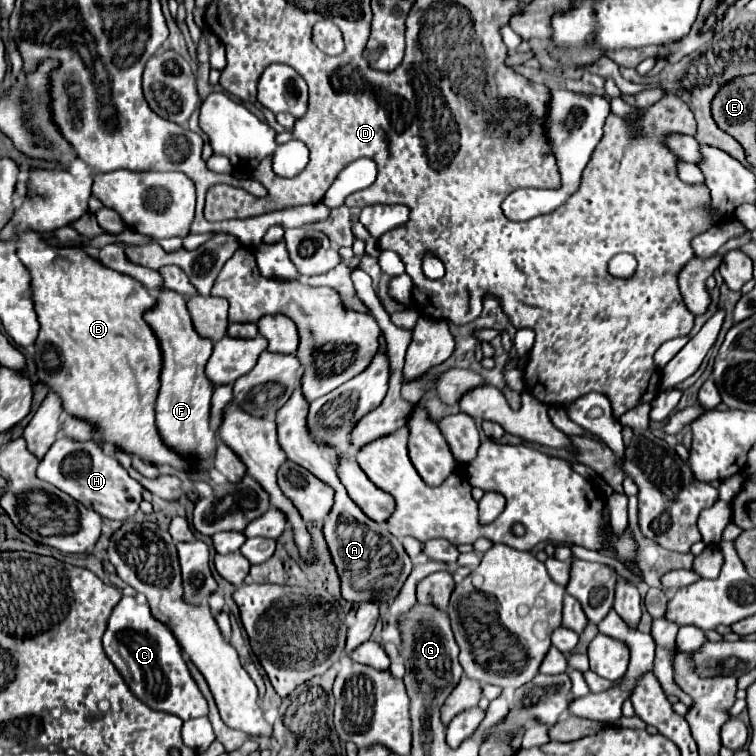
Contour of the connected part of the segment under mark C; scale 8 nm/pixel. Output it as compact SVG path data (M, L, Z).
M122 596L108 618L102 642L106 656L126 680L130 692L146 706L174 714L182 720L208 714L208 704L182 660L182 650L174 640L174 634L162 622L152 618L148 604L142 606L134 596Z

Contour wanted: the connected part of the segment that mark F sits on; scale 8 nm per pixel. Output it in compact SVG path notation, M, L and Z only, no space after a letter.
M162 288L156 296L154 308L146 314L146 322L154 328L162 348L162 376L160 392L156 398L156 428L162 436L162 442L170 450L190 458L188 478L192 482L210 482L210 454L216 450L216 432L210 428L210 398L214 384L208 380L204 368L212 354L212 340L202 338L190 318L186 308L186 296Z

